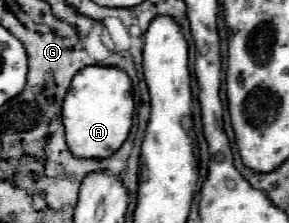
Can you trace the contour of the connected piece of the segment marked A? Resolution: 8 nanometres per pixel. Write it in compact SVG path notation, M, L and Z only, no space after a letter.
M101 65L81 69L73 77L63 103L63 125L69 151L79 159L111 157L129 135L133 125L133 111L135 103L131 95L131 81L125 71Z

